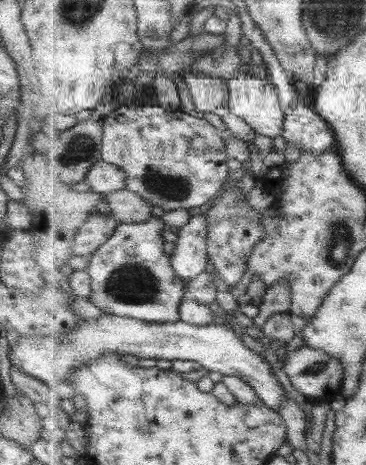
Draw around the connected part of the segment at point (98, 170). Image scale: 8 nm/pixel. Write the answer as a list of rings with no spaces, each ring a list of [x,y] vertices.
[[[99,160],[86,175],[86,185],[89,190],[100,194],[113,193],[126,188],[127,174],[118,165]]]

